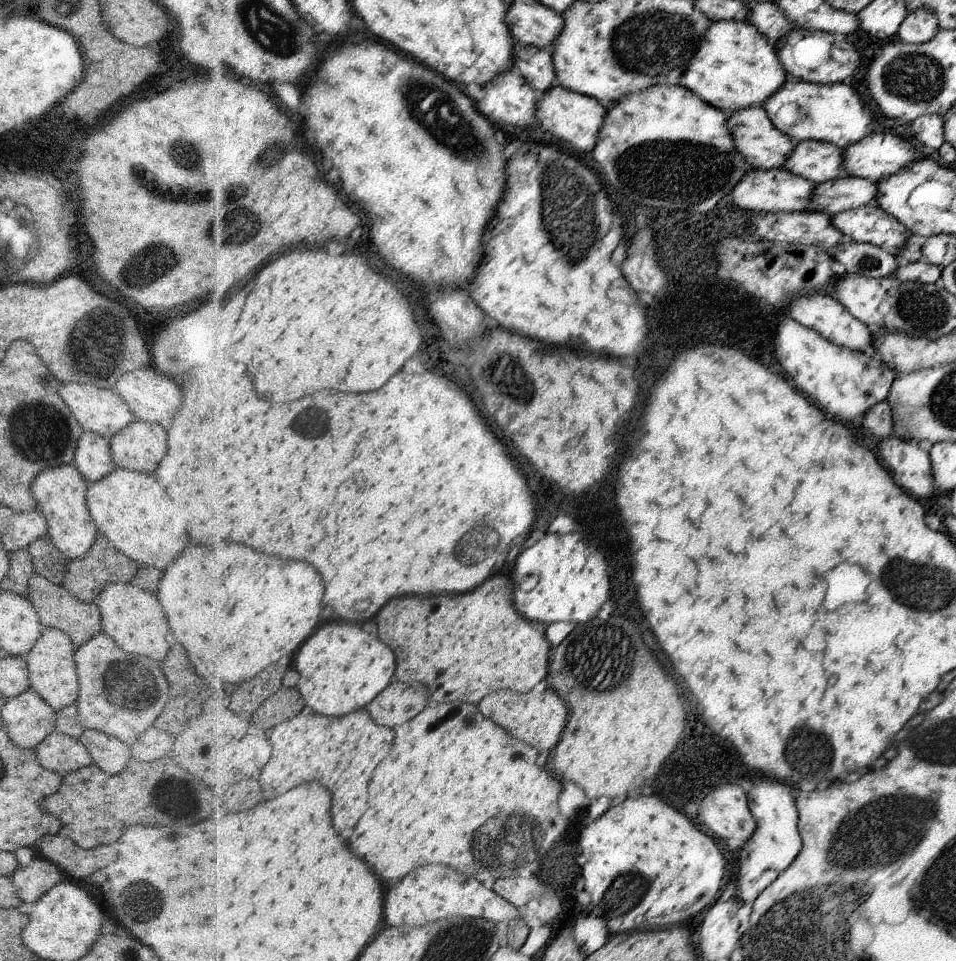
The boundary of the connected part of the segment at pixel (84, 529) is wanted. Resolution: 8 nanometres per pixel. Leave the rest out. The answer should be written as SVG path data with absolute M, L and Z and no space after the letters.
M72 464L43 470L36 475L31 486L38 510L42 511L48 523L46 536L60 552L64 552L68 560L84 558L98 537L97 526L86 504L89 487L88 482Z

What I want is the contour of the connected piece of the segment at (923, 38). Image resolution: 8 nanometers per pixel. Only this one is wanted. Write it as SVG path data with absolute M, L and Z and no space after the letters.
M930 10L913 11L899 28L900 41L920 45L934 39L939 34L939 21Z

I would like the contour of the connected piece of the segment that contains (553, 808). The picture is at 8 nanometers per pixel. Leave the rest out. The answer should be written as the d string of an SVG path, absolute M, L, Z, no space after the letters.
M459 701L429 706L411 723L399 726L396 738L394 750L375 772L376 780L373 778L371 782L372 800L368 806L370 810L367 810L364 818L359 822L355 831L356 838L352 838L352 850L360 858L367 860L367 863L371 865L377 875L385 880L386 884L389 880L401 881L418 868L431 864L445 864L460 870L466 876L490 882L498 878L517 876L528 877L528 880L532 880L532 876L536 876L536 872L540 872L540 864L544 864L544 860L548 860L548 852L552 852L552 848L556 848L556 844L560 844L560 840L562 840L564 832L568 832L568 824L572 824L572 820L568 820L568 816L562 816L558 810L558 796L562 792L558 778L554 780L546 770L536 766L538 750L534 750L532 745L510 736L500 725L488 720L476 705Z

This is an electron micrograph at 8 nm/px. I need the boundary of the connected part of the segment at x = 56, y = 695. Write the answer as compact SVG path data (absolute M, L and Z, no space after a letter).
M47 627L47 631L36 640L32 650L25 655L29 670L29 686L34 689L55 713L76 702L79 695L79 680L75 665L77 647L71 638L56 627Z

